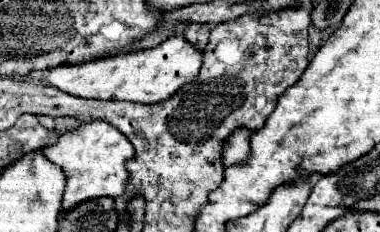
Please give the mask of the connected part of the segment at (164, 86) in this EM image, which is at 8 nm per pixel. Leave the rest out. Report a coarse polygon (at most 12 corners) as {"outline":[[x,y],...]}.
{"outline":[[160,47],[30,79],[90,99],[160,103],[192,83],[204,51]]}

